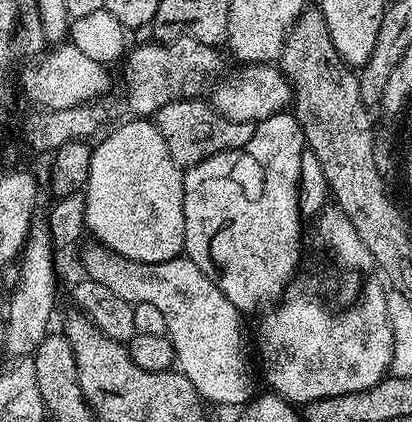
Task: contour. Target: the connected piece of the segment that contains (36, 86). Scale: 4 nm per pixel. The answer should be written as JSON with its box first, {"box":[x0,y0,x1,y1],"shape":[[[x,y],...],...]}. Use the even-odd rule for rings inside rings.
{"box":[22,43,111,111],"shape":[[[69,43],[55,44],[26,67],[22,73],[22,89],[28,100],[35,101],[38,104],[35,106],[46,111],[97,102],[97,97],[104,96],[110,85],[111,70],[96,59],[88,59],[88,55]]]}

